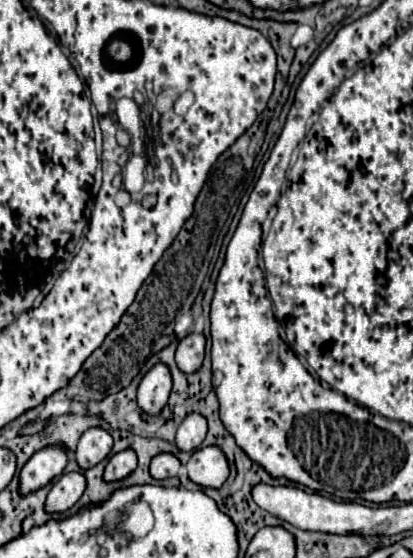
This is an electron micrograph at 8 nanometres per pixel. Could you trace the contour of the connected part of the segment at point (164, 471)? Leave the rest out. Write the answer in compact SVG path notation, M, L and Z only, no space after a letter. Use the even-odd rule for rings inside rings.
M159 454L151 460L151 466L149 466L149 474L155 478L155 480L165 480L165 478L171 478L171 476L177 476L181 468L181 462L171 456L171 454Z

